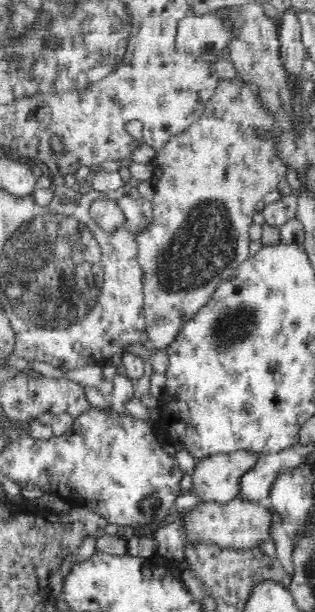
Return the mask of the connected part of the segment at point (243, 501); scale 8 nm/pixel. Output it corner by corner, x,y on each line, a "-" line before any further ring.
238,495
226,503
200,503
190,514
184,516
182,527
188,534
190,543
208,542
221,548
248,550
272,538
274,522
281,523
281,514
277,514
266,504
262,505
262,502

